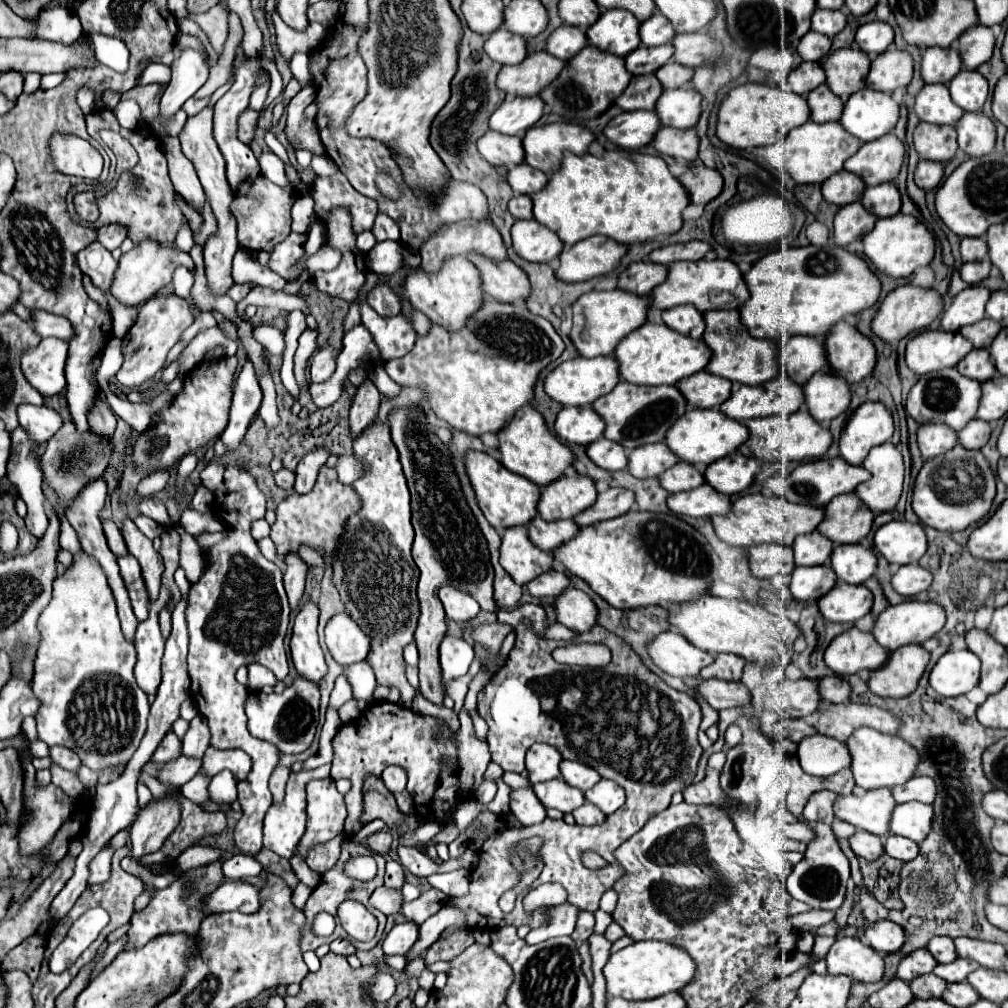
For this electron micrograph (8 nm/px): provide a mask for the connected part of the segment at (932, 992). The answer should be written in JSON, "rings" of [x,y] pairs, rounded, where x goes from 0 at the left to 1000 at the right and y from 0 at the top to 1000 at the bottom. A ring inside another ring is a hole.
{"rings":[[[916,966],[914,970],[904,972],[902,980],[908,986],[908,990],[934,990],[939,976],[928,966]]]}

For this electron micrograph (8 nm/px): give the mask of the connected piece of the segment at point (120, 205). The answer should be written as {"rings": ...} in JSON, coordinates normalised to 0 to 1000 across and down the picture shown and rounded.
{"rings":[[[96,109],[90,115],[86,115],[86,129],[92,137],[98,137],[98,133],[94,129],[116,129],[138,151],[138,163],[132,169],[122,171],[120,177],[116,179],[116,185],[108,192],[104,192],[96,198],[100,212],[92,224],[98,226],[98,224],[106,224],[106,222],[122,222],[128,226],[128,236],[134,242],[138,242],[142,238],[154,238],[164,244],[172,242],[176,226],[182,218],[182,212],[174,202],[174,187],[168,177],[166,157],[162,153],[160,141],[150,135],[148,127],[136,127],[136,129],[120,127],[110,109]]]}

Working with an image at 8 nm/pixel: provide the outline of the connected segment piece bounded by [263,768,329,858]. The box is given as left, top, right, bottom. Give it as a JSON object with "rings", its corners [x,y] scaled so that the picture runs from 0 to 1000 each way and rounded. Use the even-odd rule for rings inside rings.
{"rings":[[[314,762],[314,764],[301,764],[301,766],[291,766],[287,770],[285,782],[283,782],[283,792],[279,798],[269,798],[269,802],[263,808],[263,821],[261,821],[261,839],[277,847],[279,851],[289,851],[293,847],[293,841],[303,827],[305,819],[305,806],[303,806],[303,780],[307,774],[313,772],[322,772],[326,770],[326,762]]]}

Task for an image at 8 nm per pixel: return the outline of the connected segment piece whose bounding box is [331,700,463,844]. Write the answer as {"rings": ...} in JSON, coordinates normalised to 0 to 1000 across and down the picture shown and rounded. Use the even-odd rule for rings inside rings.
{"rings":[[[372,694],[362,706],[358,716],[352,722],[344,722],[344,718],[338,720],[338,724],[330,732],[332,752],[328,758],[328,772],[346,772],[348,784],[342,788],[344,798],[344,813],[342,813],[342,825],[348,829],[360,821],[358,808],[360,808],[360,776],[364,770],[378,770],[382,760],[398,760],[404,766],[404,786],[410,790],[414,808],[420,810],[420,813],[432,813],[439,821],[428,835],[449,835],[455,829],[453,819],[449,817],[449,804],[459,794],[455,788],[455,770],[453,762],[443,764],[438,760],[439,750],[453,752],[451,740],[445,738],[439,730],[432,734],[434,728],[430,728],[432,720],[436,718],[434,712],[410,708],[406,702],[398,698],[388,696],[376,696]]]}

